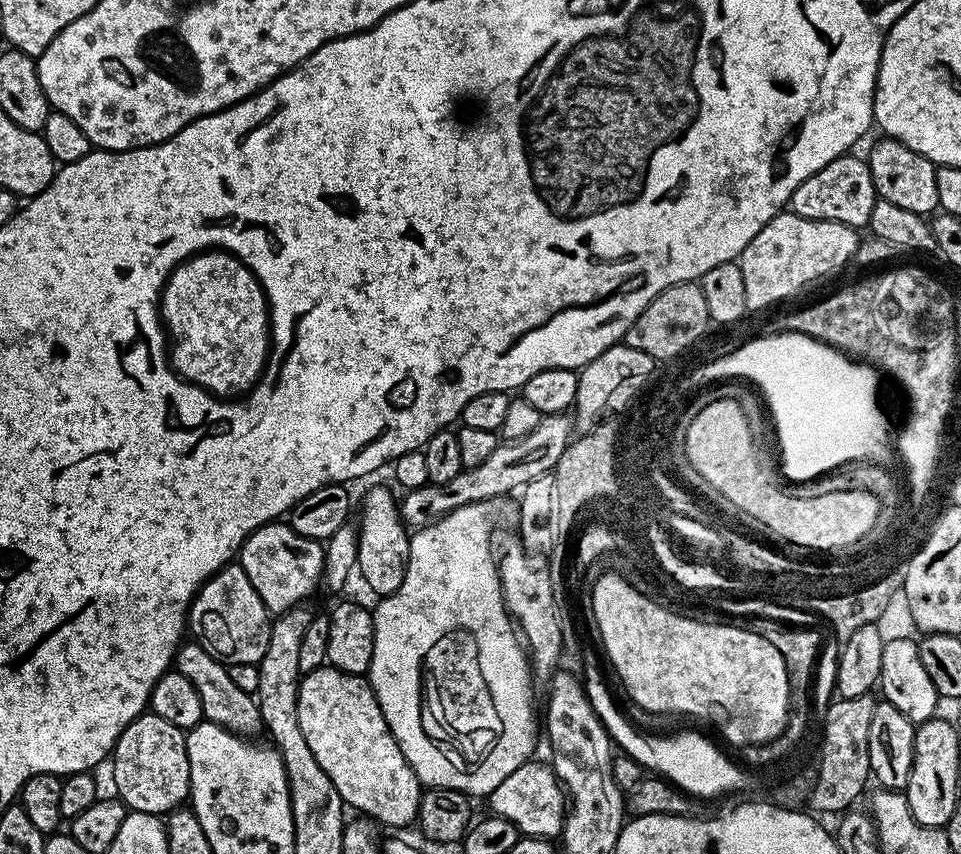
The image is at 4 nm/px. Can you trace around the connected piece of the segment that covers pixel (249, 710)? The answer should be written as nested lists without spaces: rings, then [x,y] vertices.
[[[199,642],[181,643],[176,649],[174,668],[175,671],[186,674],[190,682],[194,682],[194,690],[198,690],[198,698],[202,698],[202,710],[207,723],[217,724],[245,738],[256,738],[259,737],[256,735],[261,735],[260,706],[255,695],[241,690],[230,678],[227,667],[215,660]]]

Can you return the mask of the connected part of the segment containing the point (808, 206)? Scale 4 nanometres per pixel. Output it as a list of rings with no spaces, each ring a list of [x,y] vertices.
[[[856,154],[839,156],[834,158],[832,164],[822,166],[820,176],[806,178],[806,182],[802,182],[802,186],[798,186],[798,190],[794,190],[790,201],[791,211],[796,212],[802,218],[842,222],[857,230],[867,229],[870,214],[878,199],[874,178],[870,178],[867,159],[860,157],[859,160]]]

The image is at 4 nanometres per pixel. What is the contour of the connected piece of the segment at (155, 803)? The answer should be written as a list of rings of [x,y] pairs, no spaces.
[[[150,710],[136,716],[116,739],[111,758],[114,762],[115,785],[118,786],[117,794],[123,800],[125,809],[160,816],[176,811],[189,799],[190,758],[186,754],[186,732],[166,722],[166,718],[158,718]]]

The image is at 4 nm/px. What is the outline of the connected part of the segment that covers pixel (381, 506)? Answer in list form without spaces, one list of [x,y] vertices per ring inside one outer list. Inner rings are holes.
[[[384,486],[372,487],[362,500],[359,531],[359,558],[357,573],[367,586],[383,598],[398,590],[405,577],[406,561],[409,558],[410,534],[400,515],[397,497]]]

